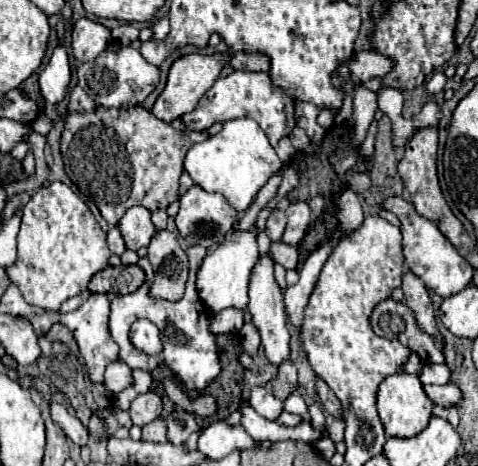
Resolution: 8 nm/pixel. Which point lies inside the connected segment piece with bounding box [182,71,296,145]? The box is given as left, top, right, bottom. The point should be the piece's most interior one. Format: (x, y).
(242, 94)

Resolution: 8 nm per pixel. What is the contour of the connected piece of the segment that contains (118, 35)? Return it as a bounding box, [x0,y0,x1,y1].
[112,23,140,45]

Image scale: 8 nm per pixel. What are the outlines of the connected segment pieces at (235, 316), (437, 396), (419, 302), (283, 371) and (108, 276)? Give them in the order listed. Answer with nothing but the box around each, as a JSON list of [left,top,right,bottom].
[[210,309,244,333],[424,383,460,407],[402,271,440,339],[266,359,298,399],[88,265,144,295]]

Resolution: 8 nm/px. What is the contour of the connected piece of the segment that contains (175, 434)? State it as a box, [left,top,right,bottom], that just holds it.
[168,409,198,445]

